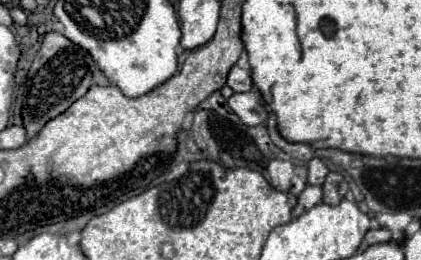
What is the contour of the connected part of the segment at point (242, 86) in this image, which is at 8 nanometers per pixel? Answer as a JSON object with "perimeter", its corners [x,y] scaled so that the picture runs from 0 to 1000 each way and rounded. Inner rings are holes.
{"perimeter":[[[556,250],[546,265],[542,288],[542,327],[556,342],[556,358],[580,358],[580,350],[599,350],[603,319],[599,319],[599,288],[584,265],[570,265],[565,250]]]}

